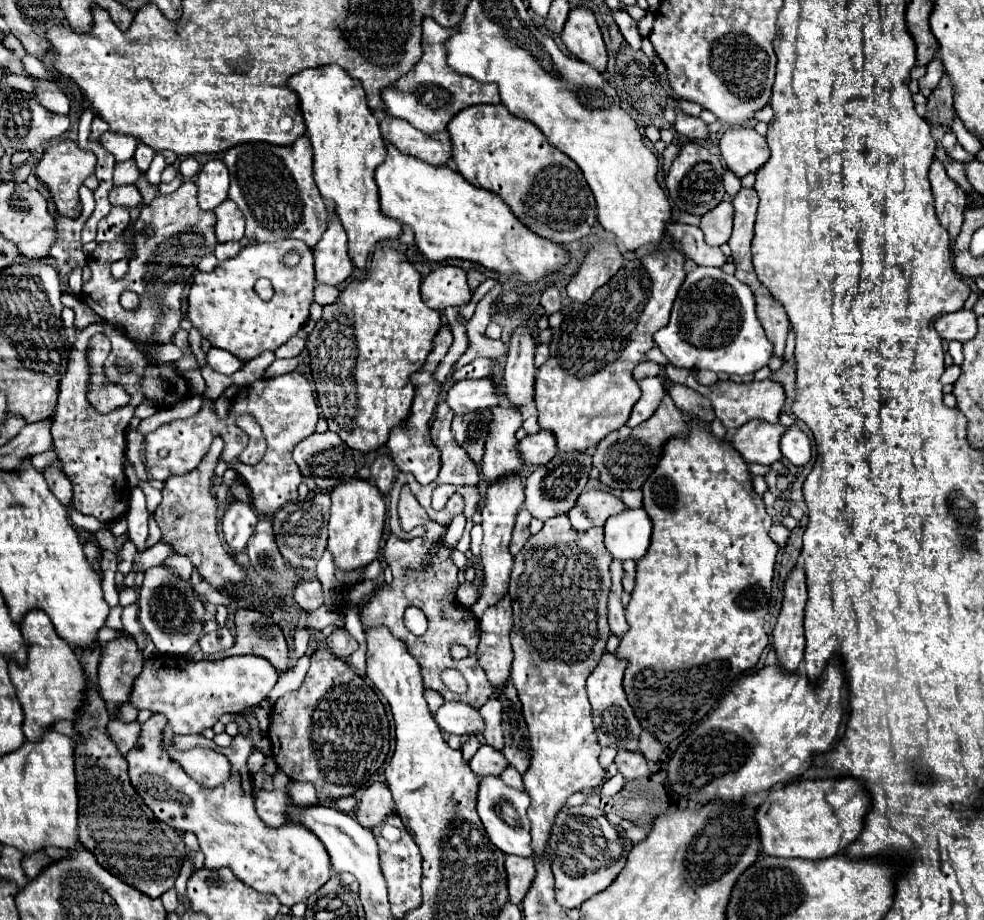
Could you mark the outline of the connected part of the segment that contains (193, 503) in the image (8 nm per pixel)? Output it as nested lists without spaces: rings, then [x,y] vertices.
[[[209,448],[207,456],[195,470],[167,478],[163,488],[163,500],[155,510],[155,520],[163,532],[161,540],[169,542],[177,550],[177,554],[187,556],[193,562],[193,566],[201,572],[201,576],[207,582],[211,582],[213,588],[221,590],[223,586],[245,580],[247,574],[227,554],[217,534],[217,500],[211,494],[211,480],[213,480],[217,462],[219,462],[219,456],[213,456]]]

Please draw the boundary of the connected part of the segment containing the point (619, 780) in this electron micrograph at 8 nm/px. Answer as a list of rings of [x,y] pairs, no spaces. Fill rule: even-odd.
[[[615,774],[613,778],[609,778],[609,780],[605,780],[605,782],[601,784],[599,792],[601,792],[603,796],[615,796],[615,794],[623,788],[623,784],[625,784],[625,778],[623,778],[621,774]]]

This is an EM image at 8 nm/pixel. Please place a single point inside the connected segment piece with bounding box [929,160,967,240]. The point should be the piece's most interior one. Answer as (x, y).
(950, 199)

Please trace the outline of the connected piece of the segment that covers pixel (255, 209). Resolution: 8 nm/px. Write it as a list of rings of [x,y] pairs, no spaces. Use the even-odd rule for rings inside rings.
[[[305,134],[299,136],[289,146],[277,146],[267,142],[261,142],[261,144],[247,142],[247,144],[233,146],[231,150],[225,152],[223,162],[227,164],[231,174],[229,198],[237,202],[237,206],[241,208],[247,220],[247,230],[245,230],[247,238],[253,238],[257,242],[275,242],[275,240],[295,238],[305,242],[309,248],[313,248],[319,242],[323,230],[327,228],[327,204],[323,204],[323,198],[313,180],[313,150]]]

